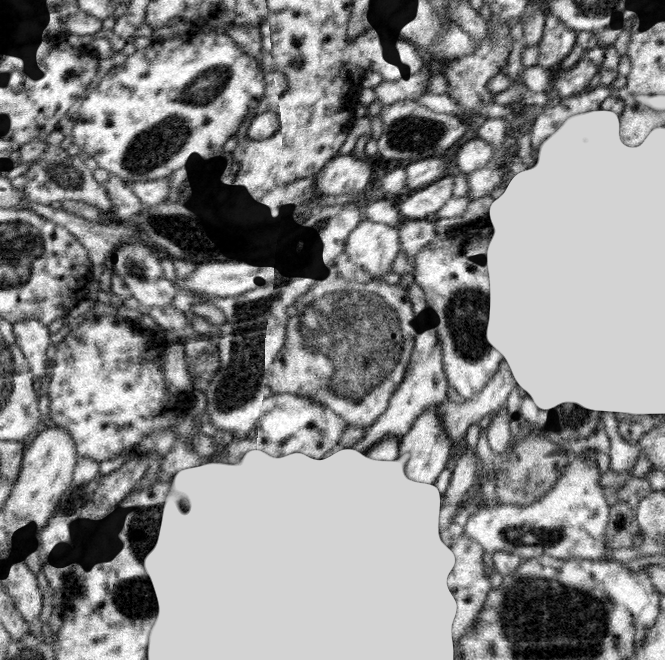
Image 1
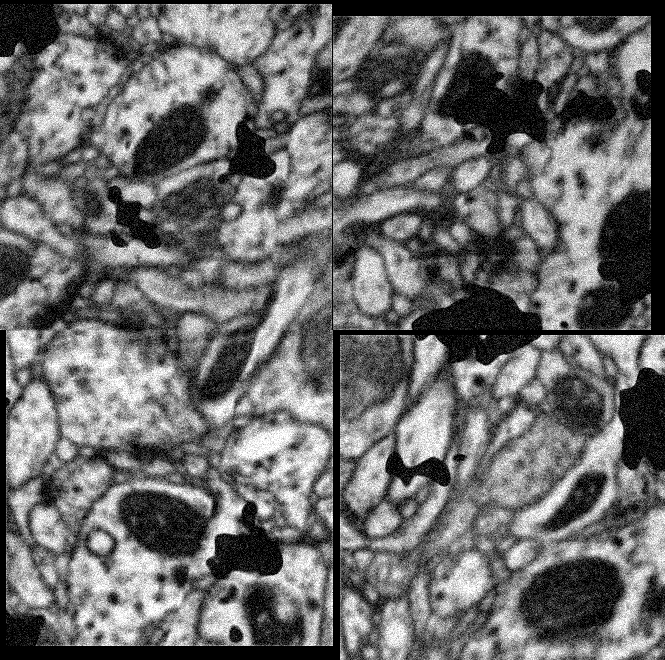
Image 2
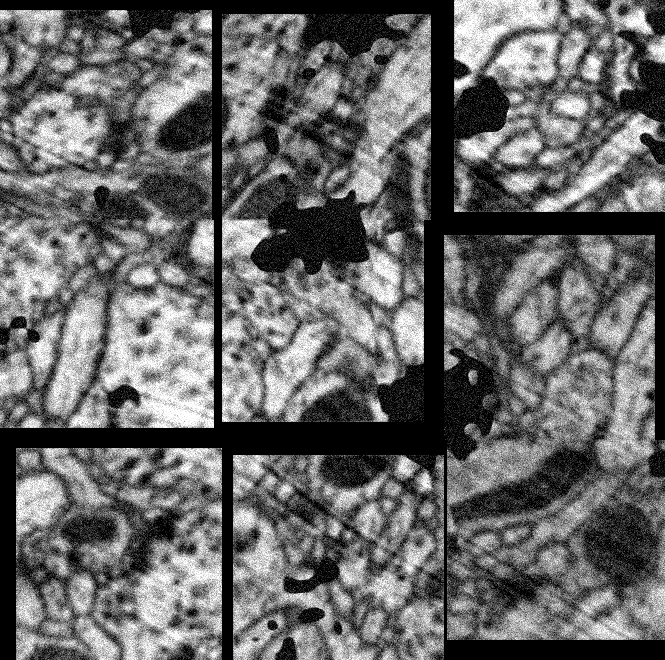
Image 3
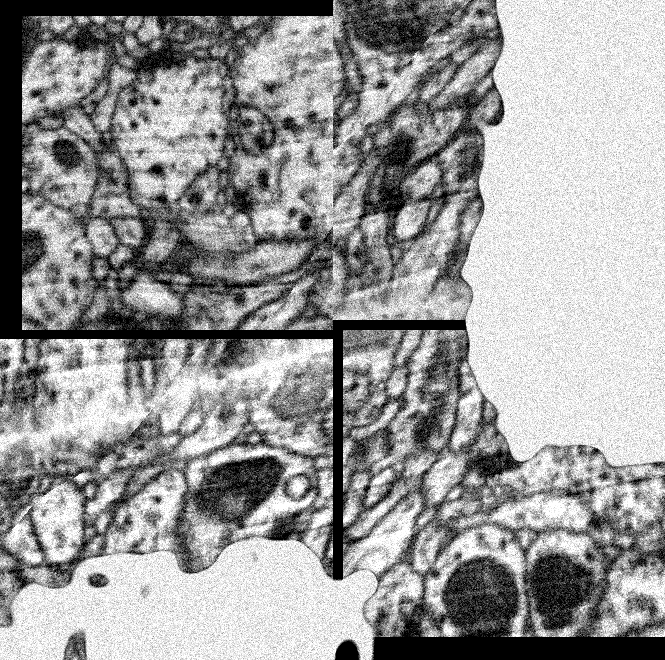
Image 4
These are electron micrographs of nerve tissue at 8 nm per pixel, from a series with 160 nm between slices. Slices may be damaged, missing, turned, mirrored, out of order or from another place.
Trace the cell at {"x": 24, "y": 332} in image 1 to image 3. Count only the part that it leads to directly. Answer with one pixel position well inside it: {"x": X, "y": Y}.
{"x": 43, "y": 353}

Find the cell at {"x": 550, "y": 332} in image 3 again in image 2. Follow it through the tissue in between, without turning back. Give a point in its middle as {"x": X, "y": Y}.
{"x": 522, "y": 368}

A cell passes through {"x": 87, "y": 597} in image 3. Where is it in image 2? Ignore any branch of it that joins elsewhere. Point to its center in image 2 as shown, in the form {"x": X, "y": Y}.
{"x": 48, "y": 527}

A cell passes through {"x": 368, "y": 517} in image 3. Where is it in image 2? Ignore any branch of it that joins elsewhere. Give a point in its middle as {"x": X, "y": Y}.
{"x": 382, "y": 522}

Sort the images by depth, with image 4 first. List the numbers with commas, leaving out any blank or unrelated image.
4, 1, 2, 3

